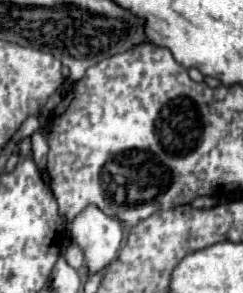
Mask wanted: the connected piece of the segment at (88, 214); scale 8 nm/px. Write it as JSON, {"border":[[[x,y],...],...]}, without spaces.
{"border":[[[86,206],[68,222],[70,238],[80,246],[86,260],[86,274],[102,274],[118,256],[122,240],[122,224],[106,216],[96,206]]]}

